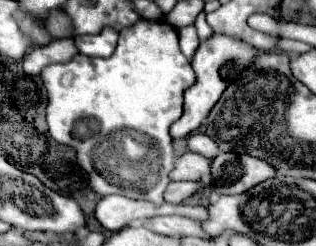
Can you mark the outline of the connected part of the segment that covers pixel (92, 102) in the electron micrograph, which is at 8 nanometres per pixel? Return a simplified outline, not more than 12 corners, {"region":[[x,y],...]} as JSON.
{"region":[[165,20],[41,70],[93,192],[163,204],[193,68]]}

